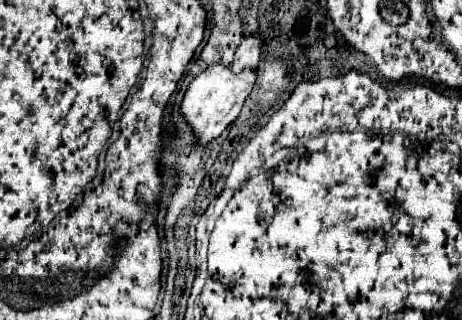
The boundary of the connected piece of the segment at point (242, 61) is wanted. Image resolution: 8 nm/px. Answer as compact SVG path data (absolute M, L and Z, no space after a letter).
M252 33L250 37L244 37L240 47L236 49L234 61L230 65L232 71L240 73L244 69L258 69L258 59L260 59L260 45L258 45L258 33Z

